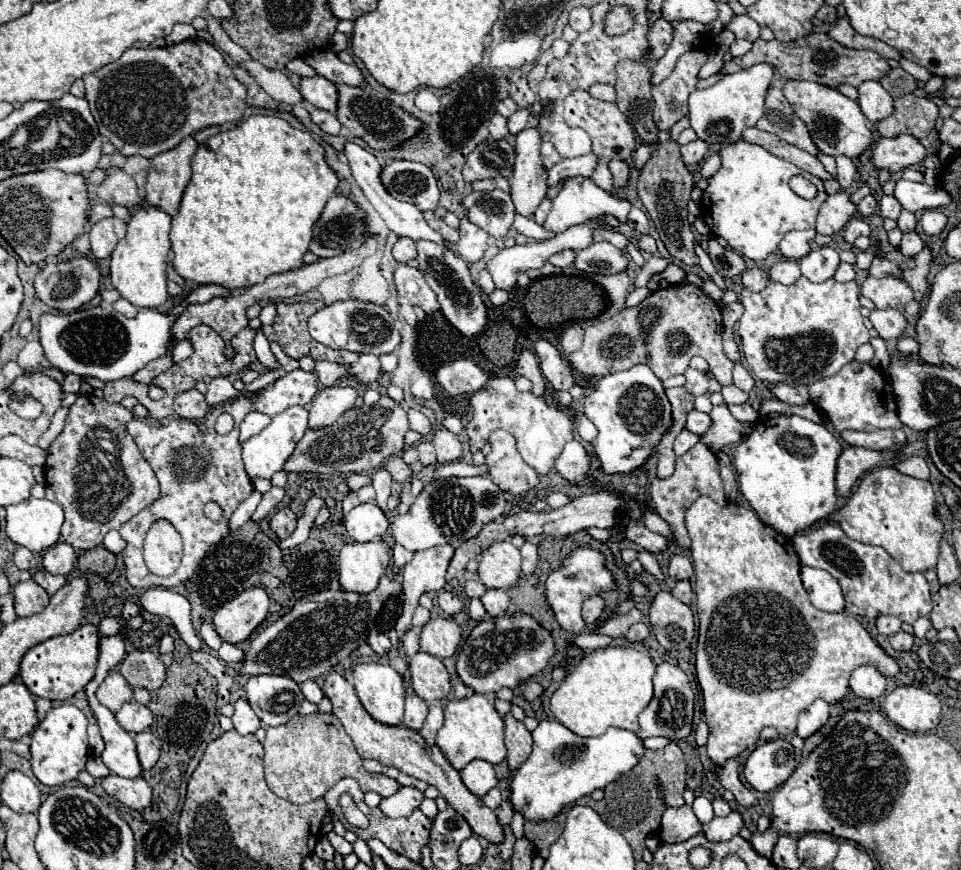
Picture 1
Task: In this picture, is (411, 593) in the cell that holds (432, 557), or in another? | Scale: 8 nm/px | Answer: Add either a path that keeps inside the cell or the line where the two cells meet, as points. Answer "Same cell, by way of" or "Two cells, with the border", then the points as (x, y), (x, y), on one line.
Same cell, by way of (424, 575)

